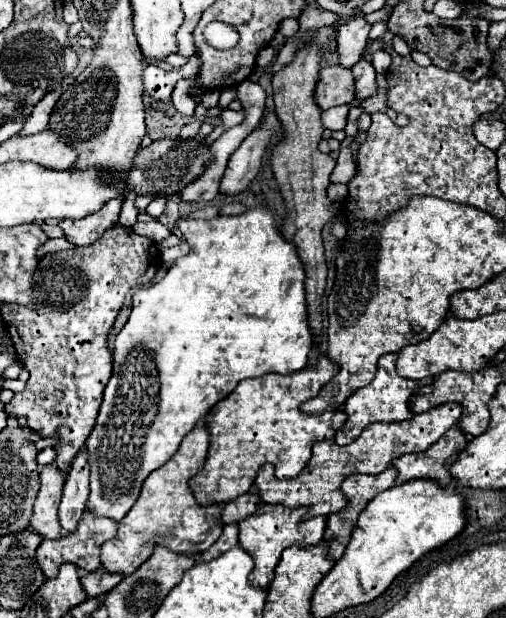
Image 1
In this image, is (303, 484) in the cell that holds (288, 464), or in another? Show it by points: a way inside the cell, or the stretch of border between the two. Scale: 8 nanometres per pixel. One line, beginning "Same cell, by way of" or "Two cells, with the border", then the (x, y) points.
Two cells, with the border (254, 484), (259, 468), (266, 463), (271, 463), (275, 466), (275, 476), (279, 480), (296, 478), (311, 461), (313, 444), (320, 440)

